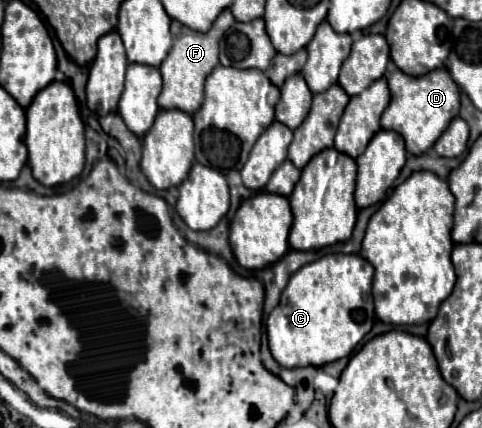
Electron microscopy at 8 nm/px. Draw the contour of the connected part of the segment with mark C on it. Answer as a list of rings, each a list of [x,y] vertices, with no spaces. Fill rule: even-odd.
[[[324,255],[322,259],[304,265],[300,271],[296,271],[286,289],[282,291],[280,303],[274,307],[274,311],[268,315],[266,321],[266,333],[268,333],[268,345],[272,357],[286,369],[292,367],[322,367],[326,363],[332,363],[336,359],[348,357],[354,347],[362,341],[366,333],[370,333],[374,325],[374,305],[372,305],[372,277],[374,269],[368,261],[364,261],[360,255]]]

